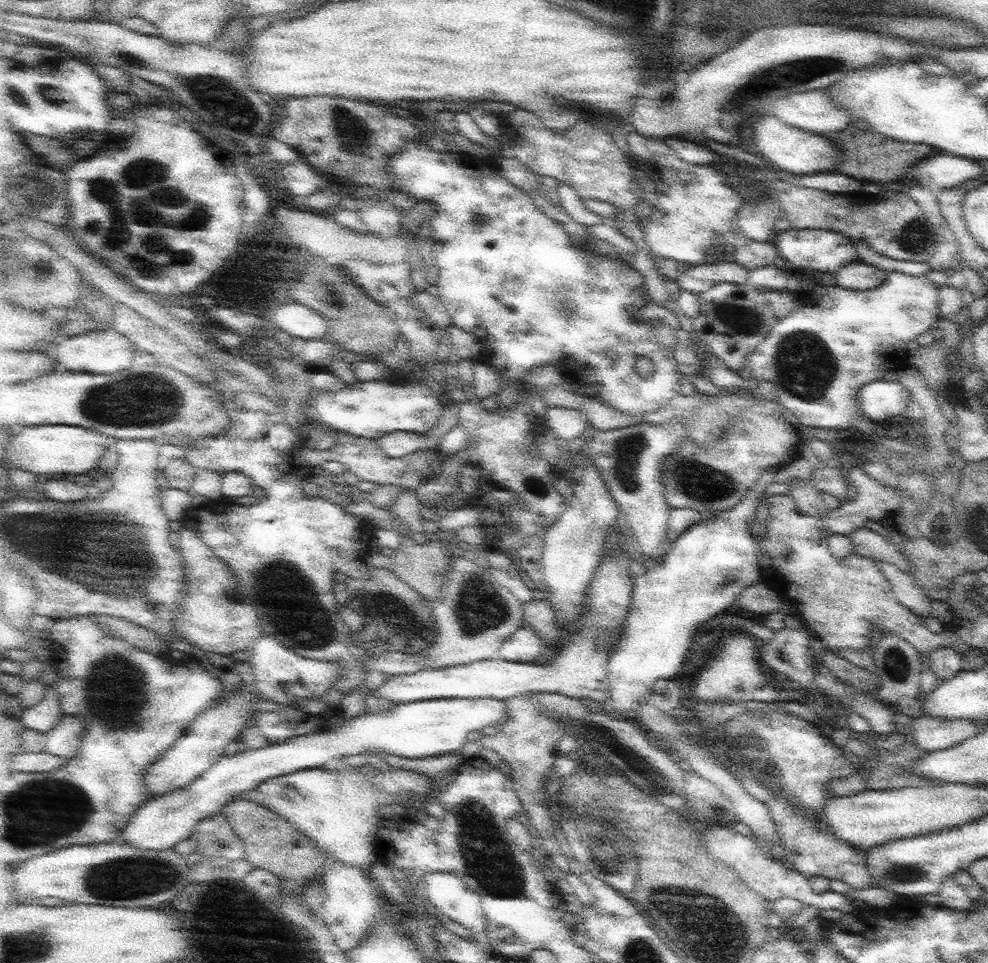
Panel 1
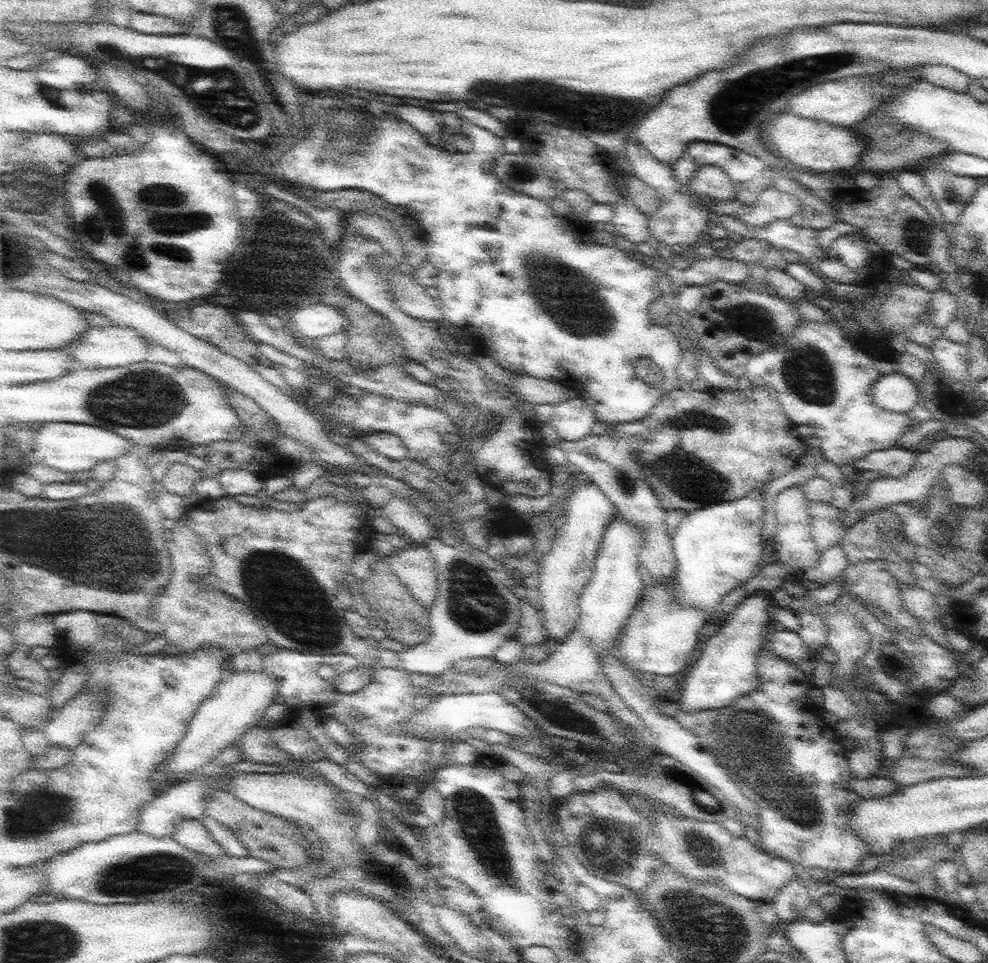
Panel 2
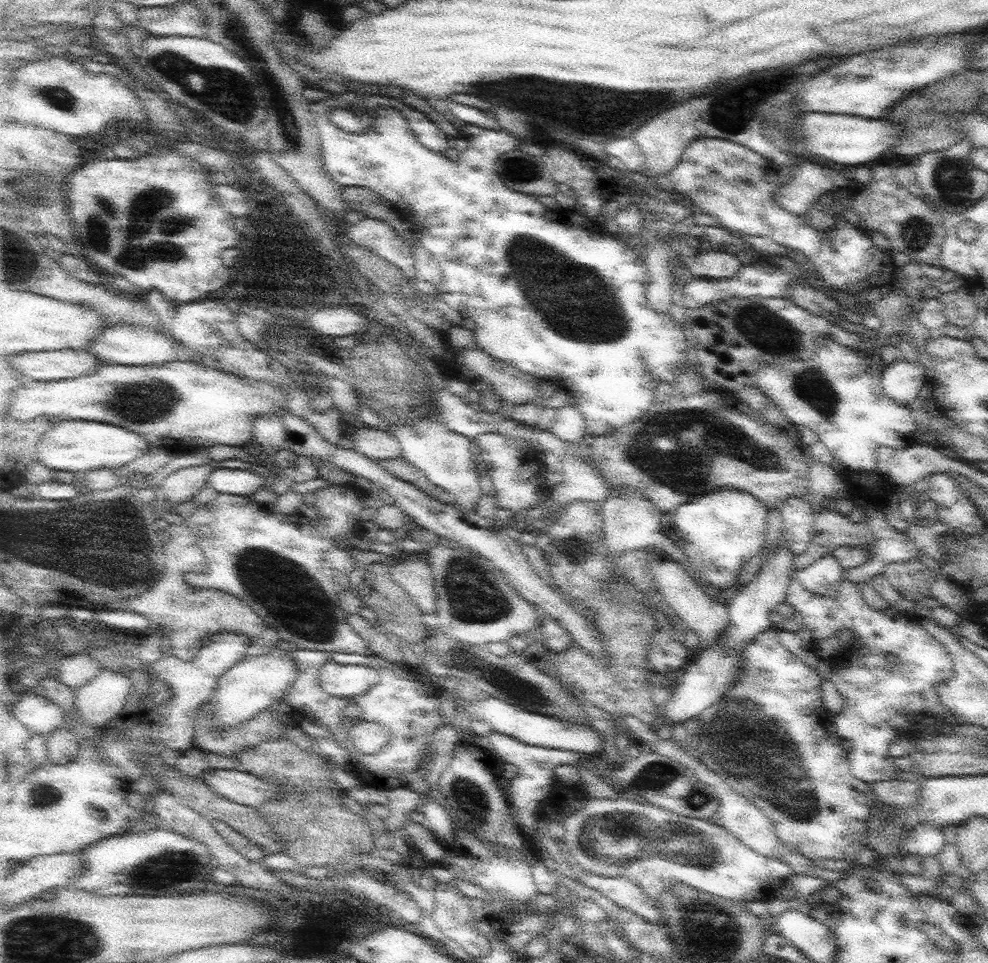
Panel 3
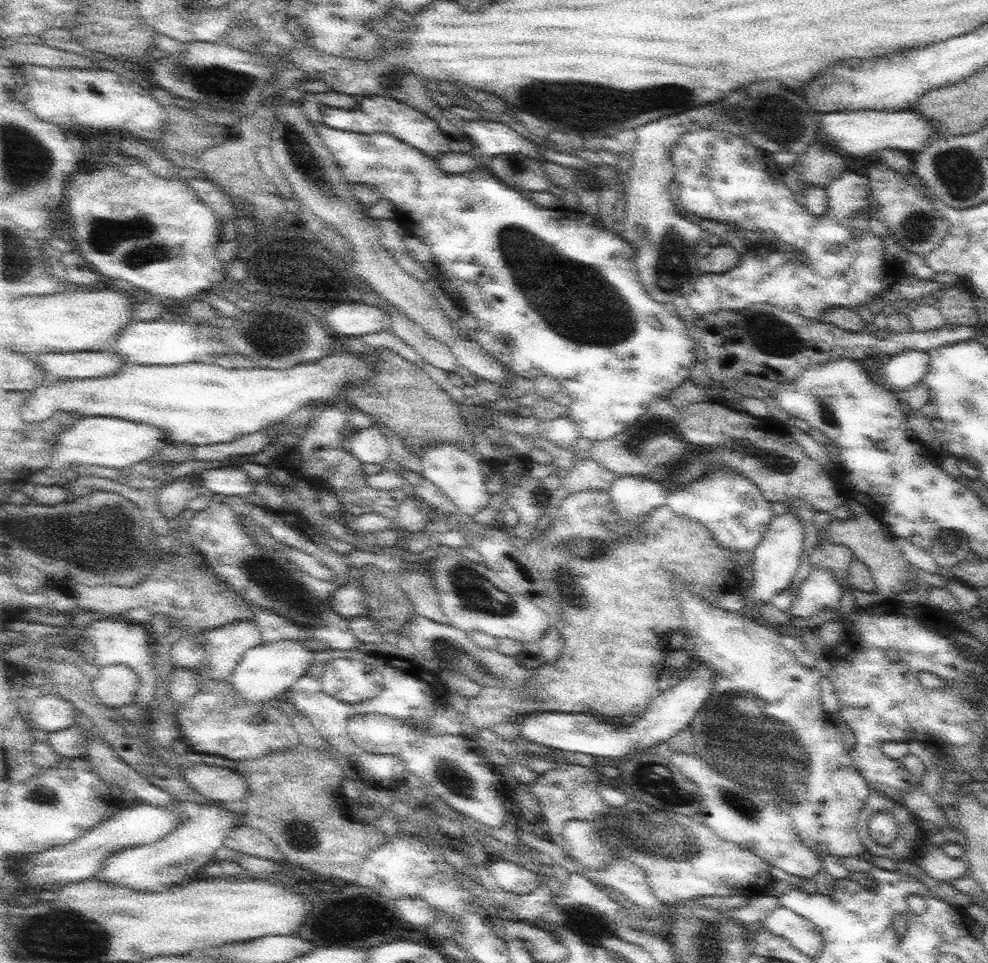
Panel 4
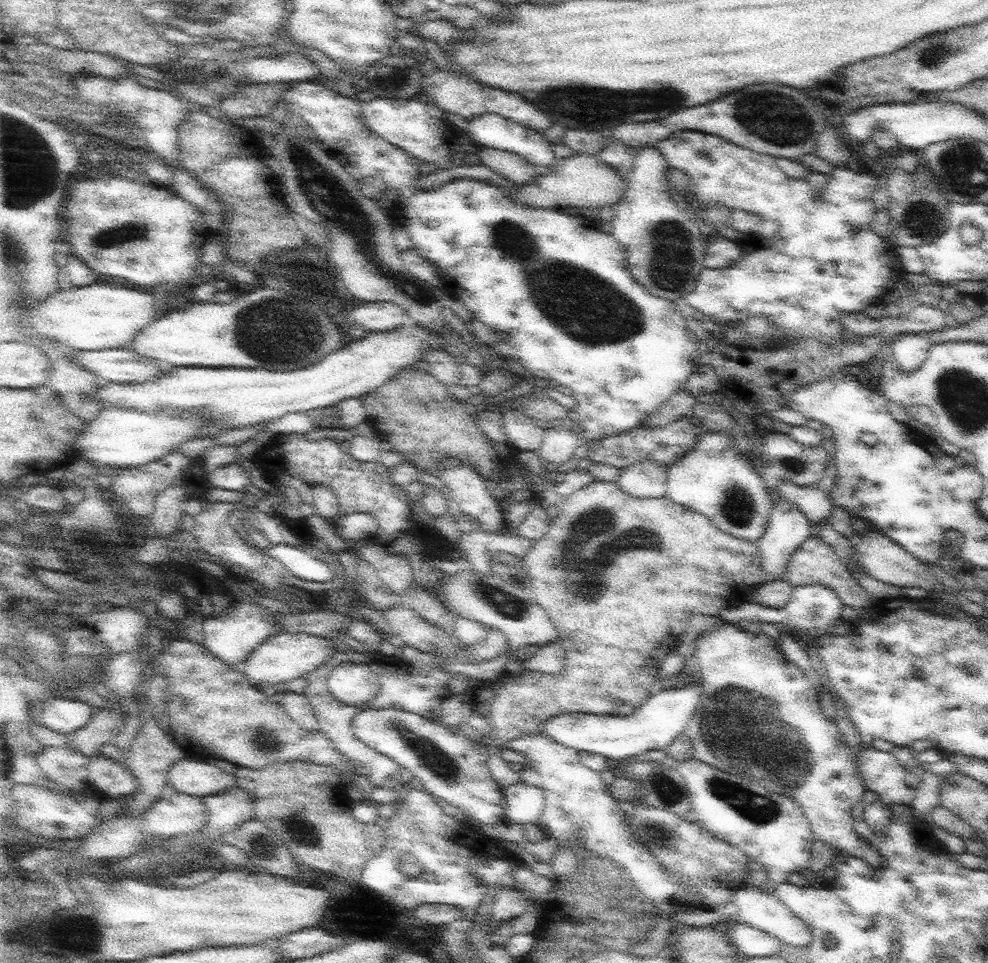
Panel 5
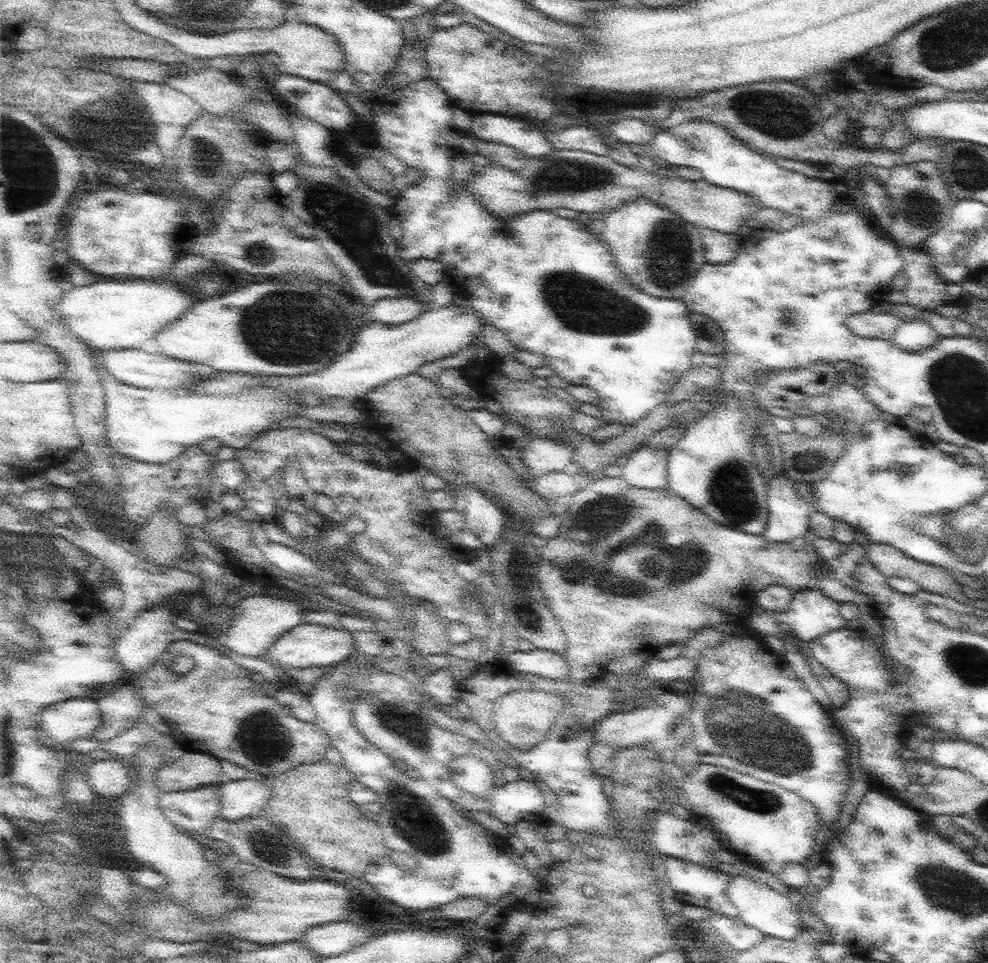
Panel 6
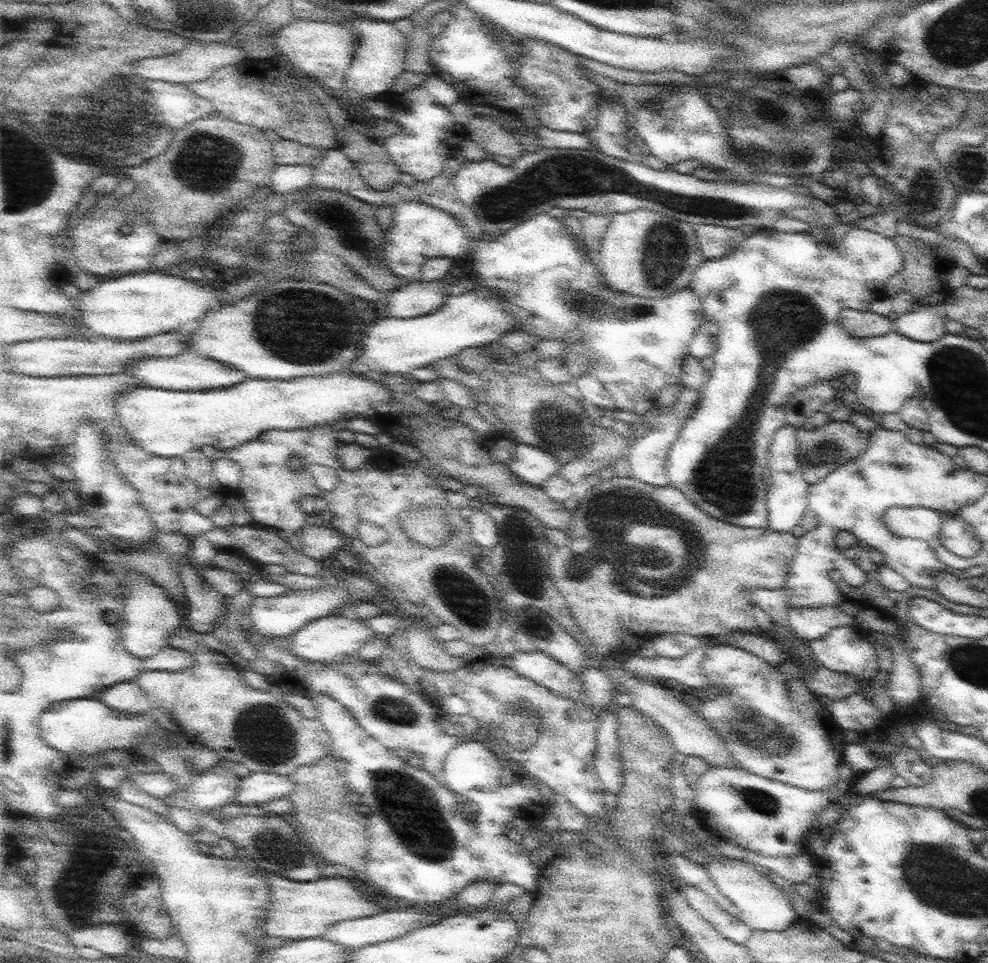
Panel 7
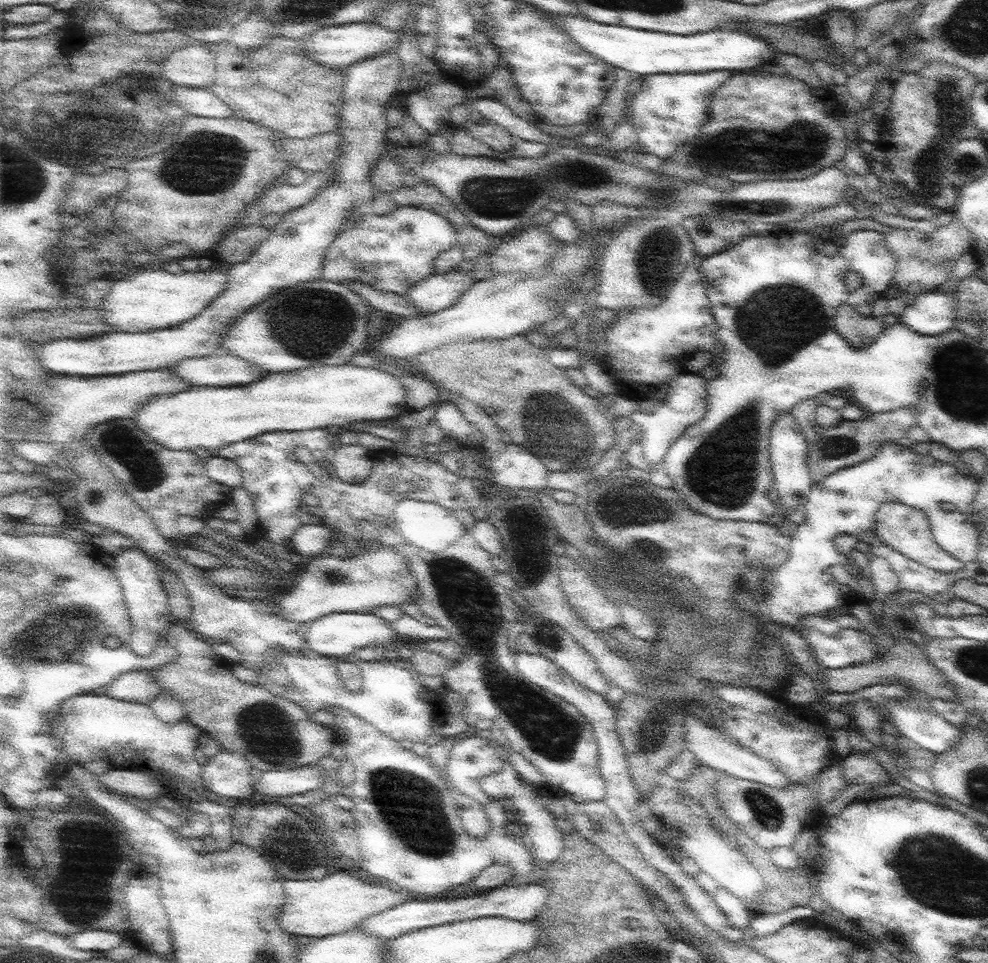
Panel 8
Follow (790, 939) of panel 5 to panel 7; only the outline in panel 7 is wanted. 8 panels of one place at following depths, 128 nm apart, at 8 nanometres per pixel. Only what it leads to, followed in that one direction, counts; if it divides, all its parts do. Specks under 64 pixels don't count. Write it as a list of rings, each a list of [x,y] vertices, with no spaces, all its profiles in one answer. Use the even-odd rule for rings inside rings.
[[[710,856],[710,860],[704,866],[708,869],[710,877],[714,879],[714,883],[740,910],[740,918],[753,931],[777,931],[786,930],[796,924],[800,918],[795,912],[790,898],[778,889],[773,882],[762,876],[754,868],[750,868],[748,864],[739,862],[736,859],[721,859],[721,856]]]

